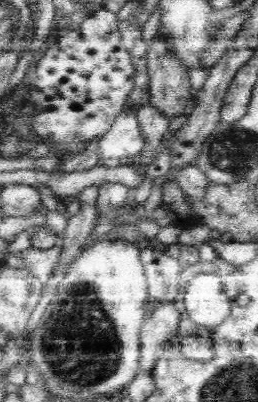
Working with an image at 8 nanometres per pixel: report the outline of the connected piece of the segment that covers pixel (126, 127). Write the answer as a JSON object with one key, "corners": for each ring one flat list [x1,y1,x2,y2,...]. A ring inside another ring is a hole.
{"corners":[[121,112,105,136,99,140,99,159,137,158,145,149,146,139,141,133,136,114]]}

